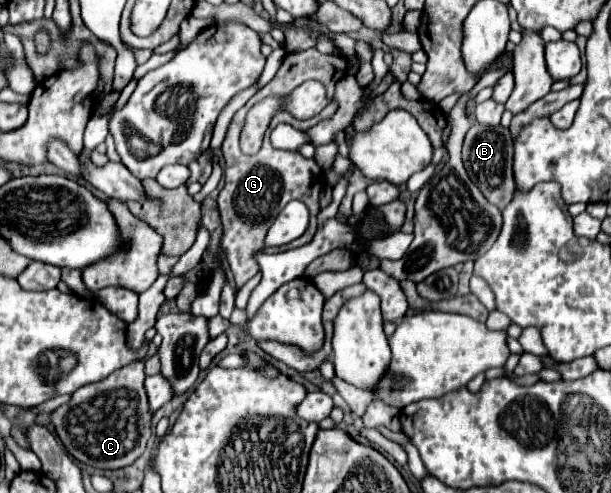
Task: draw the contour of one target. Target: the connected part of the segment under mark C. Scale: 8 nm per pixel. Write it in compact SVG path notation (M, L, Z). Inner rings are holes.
M134 362L100 382L78 388L68 404L52 414L52 424L66 450L92 468L116 470L134 464L152 436L152 410L144 390L144 366Z

